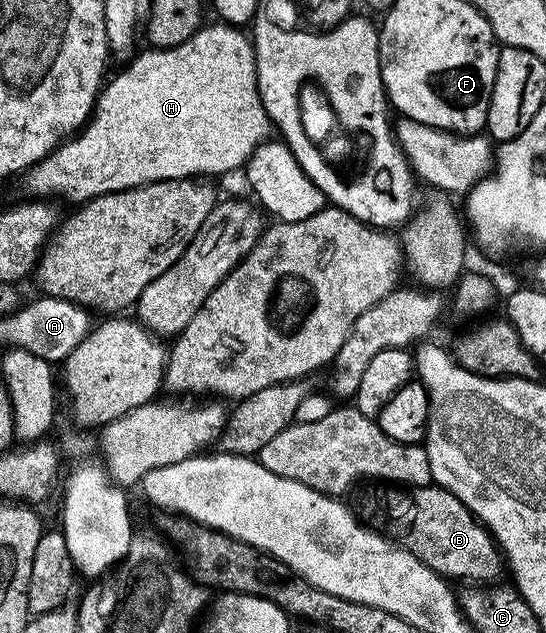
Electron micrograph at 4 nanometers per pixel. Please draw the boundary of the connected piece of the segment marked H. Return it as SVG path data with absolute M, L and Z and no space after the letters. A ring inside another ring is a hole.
M227 24L205 25L197 30L190 40L178 44L172 48L158 50L155 48L144 48L144 51L117 76L113 82L105 81L102 89L96 95L96 105L92 107L91 115L82 129L75 136L59 143L52 153L37 162L31 170L23 175L24 186L29 190L31 197L36 200L57 200L65 198L72 204L83 204L103 194L113 194L119 190L129 190L135 186L145 186L151 182L165 182L175 178L190 178L193 176L208 176L204 174L224 174L227 170L236 170L247 163L248 158L269 137L270 119L264 112L263 105L254 102L254 46L248 43L243 29Z

